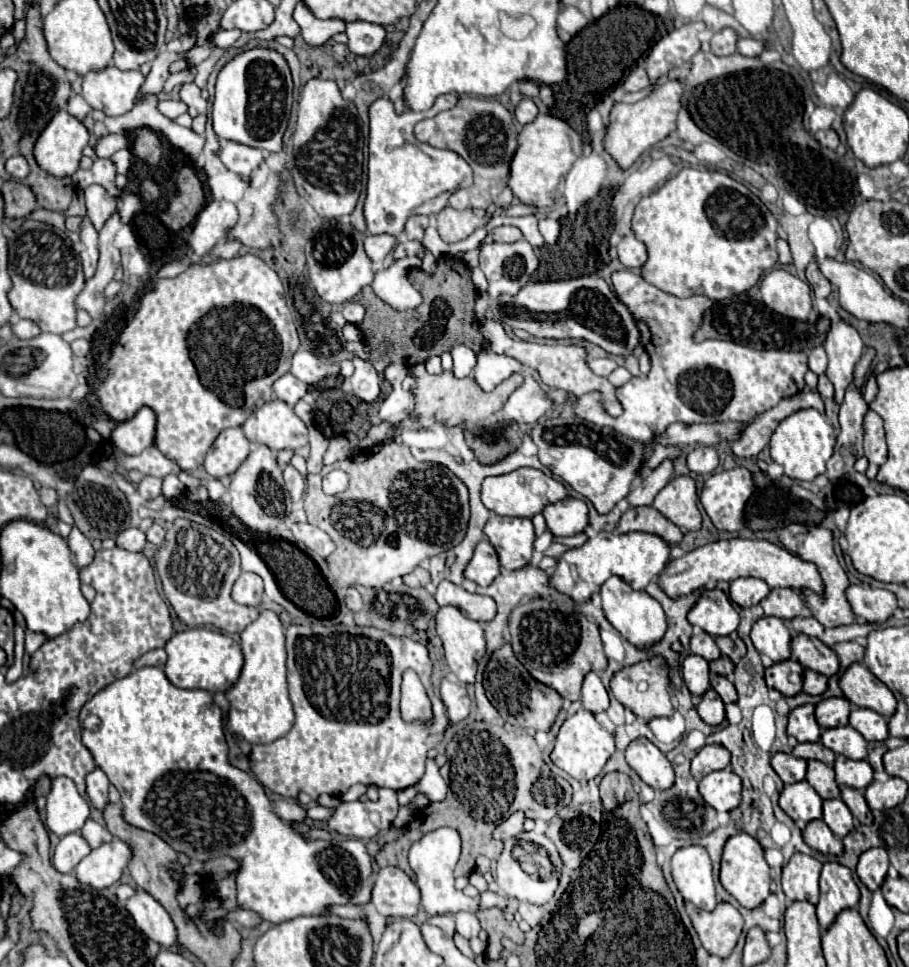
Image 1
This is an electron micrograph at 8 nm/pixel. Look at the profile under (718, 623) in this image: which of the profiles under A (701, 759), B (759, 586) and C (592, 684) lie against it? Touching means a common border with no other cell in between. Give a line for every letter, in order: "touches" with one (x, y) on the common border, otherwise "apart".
A: apart
B: touches (730, 600)
C: apart

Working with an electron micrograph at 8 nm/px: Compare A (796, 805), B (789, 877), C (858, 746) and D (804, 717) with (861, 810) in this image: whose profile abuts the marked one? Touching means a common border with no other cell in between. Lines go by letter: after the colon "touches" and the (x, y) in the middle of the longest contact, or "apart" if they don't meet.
A: apart
B: apart
C: apart
D: apart

